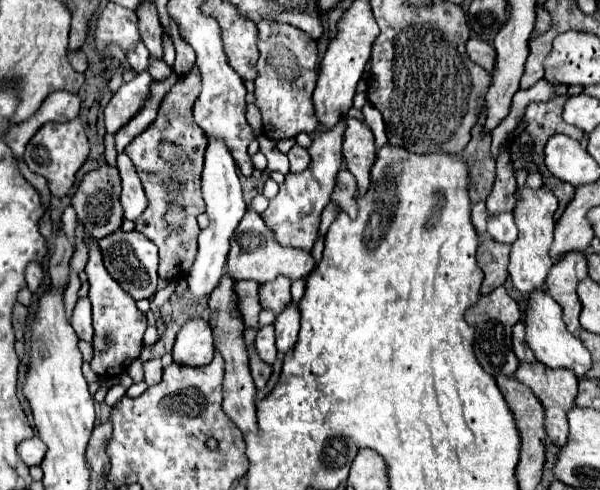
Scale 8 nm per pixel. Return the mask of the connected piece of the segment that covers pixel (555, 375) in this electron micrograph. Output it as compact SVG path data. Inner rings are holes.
M521 363L519 369L515 371L517 381L523 381L535 395L541 399L545 407L545 429L549 439L553 441L555 447L563 447L569 437L569 423L567 423L567 411L575 407L575 397L577 397L577 377L573 371L567 369L549 369L543 367L543 363Z

